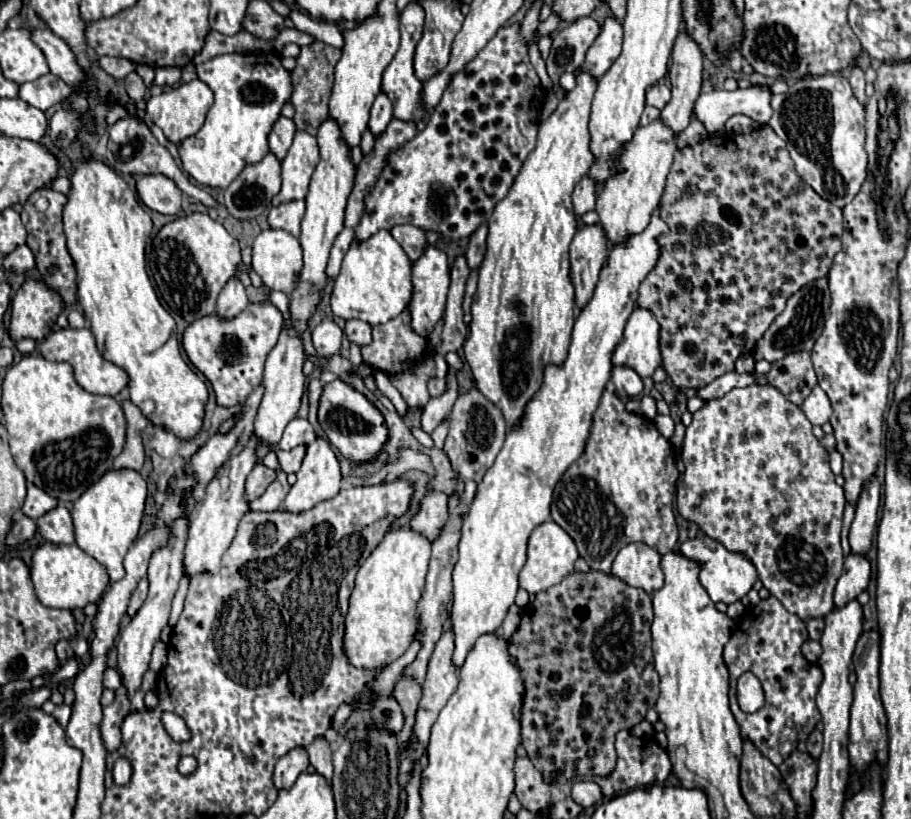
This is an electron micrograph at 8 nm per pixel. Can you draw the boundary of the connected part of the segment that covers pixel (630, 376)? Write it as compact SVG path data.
M615 366L611 372L611 382L615 384L615 390L619 396L635 398L643 390L643 382L641 382L639 374L627 366Z

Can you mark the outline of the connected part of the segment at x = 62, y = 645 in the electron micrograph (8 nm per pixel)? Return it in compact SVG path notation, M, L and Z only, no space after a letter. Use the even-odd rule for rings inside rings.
M61 640L61 642L57 642L57 646L55 646L55 652L57 652L57 658L59 658L59 662L61 664L65 664L67 660L71 660L75 654L73 654L73 648L69 646L69 642L67 640Z

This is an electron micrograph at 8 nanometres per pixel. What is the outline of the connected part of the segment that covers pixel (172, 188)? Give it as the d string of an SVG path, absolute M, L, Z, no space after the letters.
M145 174L137 180L137 194L141 202L161 214L179 214L183 192L171 178L163 174Z

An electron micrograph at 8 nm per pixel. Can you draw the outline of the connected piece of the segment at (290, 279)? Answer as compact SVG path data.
M263 230L253 242L253 270L271 290L293 292L301 274L301 244L285 230Z

